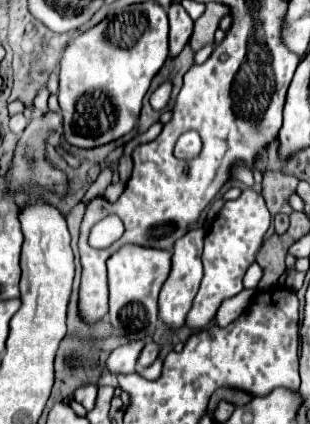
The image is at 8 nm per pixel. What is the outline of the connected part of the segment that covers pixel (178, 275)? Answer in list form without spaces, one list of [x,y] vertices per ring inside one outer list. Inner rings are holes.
[[[195,226],[183,238],[179,238],[175,242],[175,250],[173,250],[173,258],[171,258],[171,274],[165,280],[161,294],[159,294],[159,316],[171,328],[181,328],[185,324],[185,316],[191,310],[193,298],[199,290],[199,284],[203,278],[203,264],[201,264],[199,256],[203,252],[205,236],[206,231],[203,226]]]

